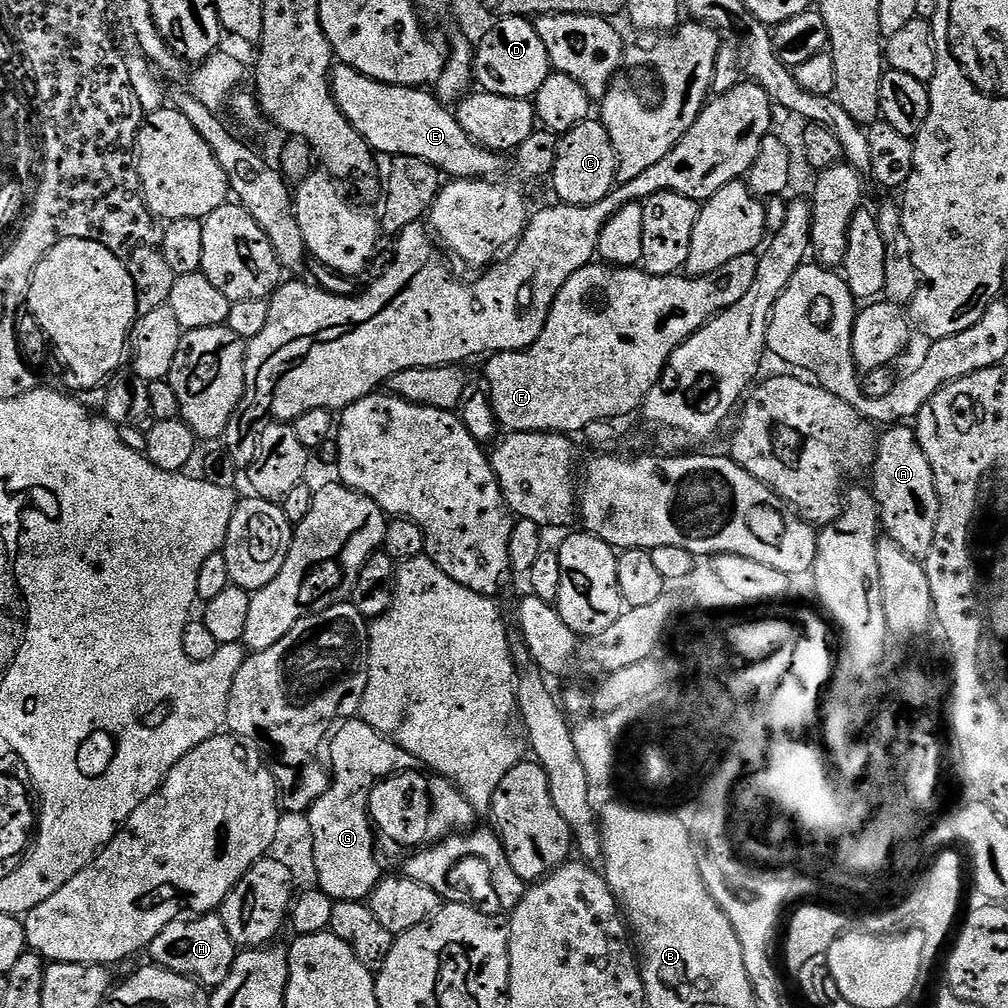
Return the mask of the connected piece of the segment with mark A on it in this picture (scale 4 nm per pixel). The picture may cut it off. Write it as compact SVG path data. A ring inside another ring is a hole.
M901 422L883 433L876 453L876 488L874 495L880 505L880 523L887 539L898 542L902 550L917 558L927 557L934 542L940 517L940 495L936 489L934 470L924 447L916 439L915 427Z

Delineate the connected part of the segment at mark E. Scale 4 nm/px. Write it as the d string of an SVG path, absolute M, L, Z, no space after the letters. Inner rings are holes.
M337 63L330 73L332 82L332 96L336 99L336 105L342 110L342 114L358 130L358 134L369 144L373 153L380 152L387 158L397 156L409 156L410 158L422 158L422 162L430 162L435 168L439 168L445 177L458 180L479 180L492 178L500 168L501 157L483 148L475 140L462 130L455 111L439 96L424 88L407 88L397 84L378 82L358 70L354 70L348 64Z

